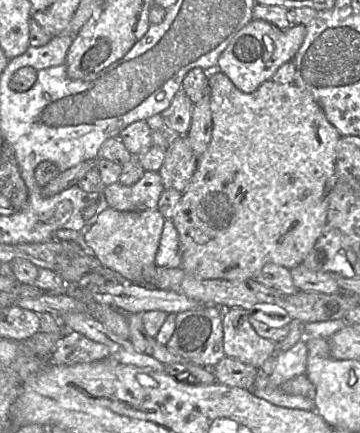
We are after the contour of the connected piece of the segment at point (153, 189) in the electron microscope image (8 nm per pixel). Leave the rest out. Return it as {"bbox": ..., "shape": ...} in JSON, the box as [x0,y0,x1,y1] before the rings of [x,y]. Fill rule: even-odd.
{"bbox":[103,171,164,212],"shape":[[[148,171],[132,186],[118,182],[103,188],[109,207],[123,212],[157,210],[164,190],[159,173]]]}

